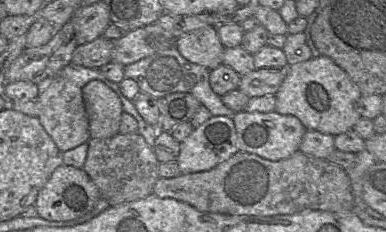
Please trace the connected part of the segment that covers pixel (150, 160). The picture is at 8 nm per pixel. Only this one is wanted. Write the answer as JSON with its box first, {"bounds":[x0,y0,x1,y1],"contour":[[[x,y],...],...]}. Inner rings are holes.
{"bounds":[83,133,159,206],"contour":[[[138,133],[120,134],[108,139],[90,138],[83,170],[97,186],[100,198],[110,206],[140,200],[153,193],[159,178],[158,165],[153,147]]]}

